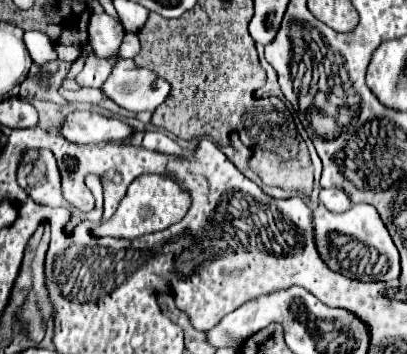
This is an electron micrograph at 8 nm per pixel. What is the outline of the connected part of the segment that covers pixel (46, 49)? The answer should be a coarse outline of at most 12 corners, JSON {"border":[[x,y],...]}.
{"border":[[39,31],[25,33],[25,45],[37,67],[57,59],[51,41]]}

